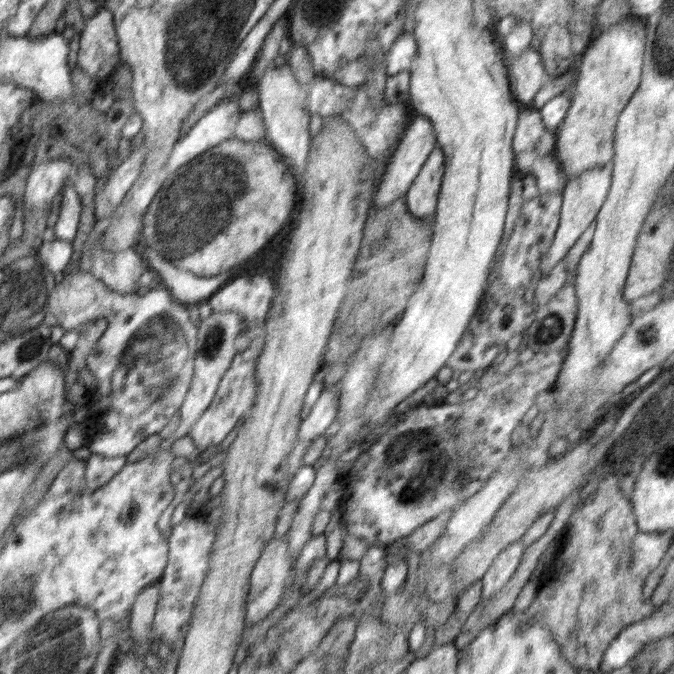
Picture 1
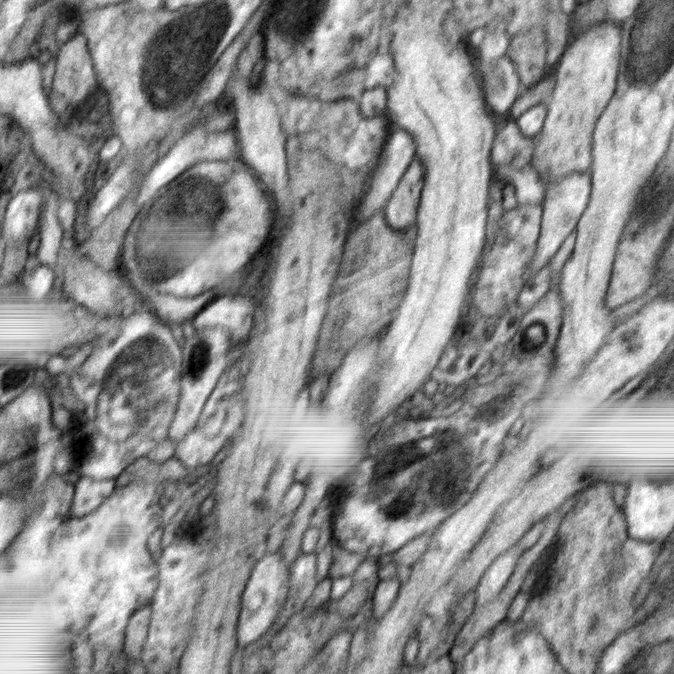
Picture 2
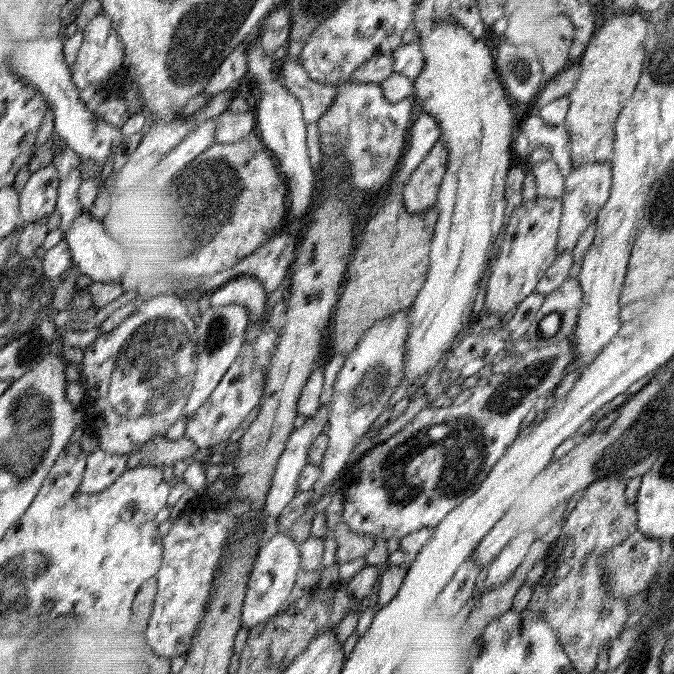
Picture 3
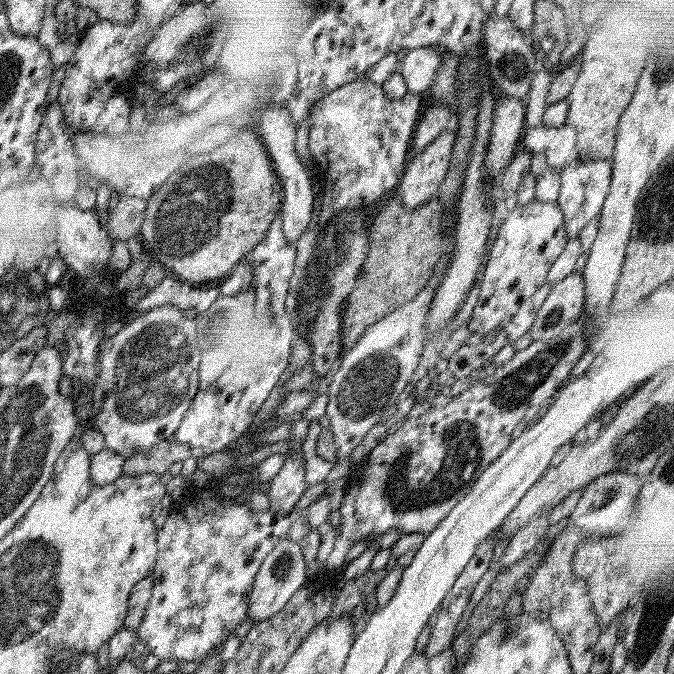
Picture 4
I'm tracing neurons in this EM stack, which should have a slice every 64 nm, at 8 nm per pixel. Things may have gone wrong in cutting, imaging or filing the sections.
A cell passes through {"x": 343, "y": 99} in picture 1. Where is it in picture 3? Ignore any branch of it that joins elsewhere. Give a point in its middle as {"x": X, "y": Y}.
{"x": 316, "y": 98}

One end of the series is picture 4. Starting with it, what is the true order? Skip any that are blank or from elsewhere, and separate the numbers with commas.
4, 3, 2, 1

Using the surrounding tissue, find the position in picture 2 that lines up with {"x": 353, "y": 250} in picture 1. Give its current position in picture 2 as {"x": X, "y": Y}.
{"x": 335, "y": 266}

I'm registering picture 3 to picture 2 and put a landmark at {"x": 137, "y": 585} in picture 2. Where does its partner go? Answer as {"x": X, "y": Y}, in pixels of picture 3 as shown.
{"x": 145, "y": 563}

